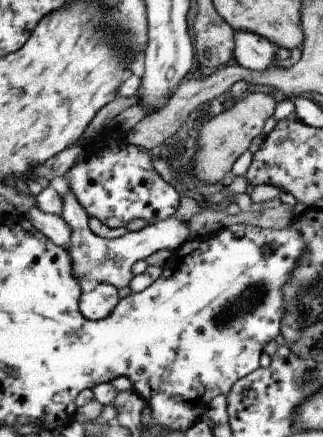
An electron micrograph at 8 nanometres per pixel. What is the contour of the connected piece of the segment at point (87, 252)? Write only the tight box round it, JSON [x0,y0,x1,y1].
[64,189,192,289]

